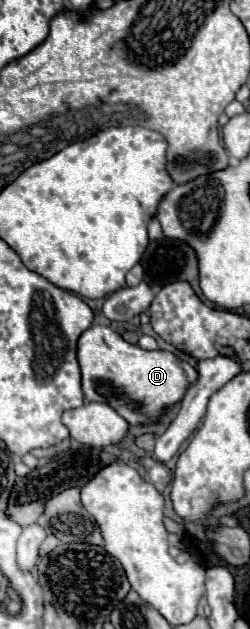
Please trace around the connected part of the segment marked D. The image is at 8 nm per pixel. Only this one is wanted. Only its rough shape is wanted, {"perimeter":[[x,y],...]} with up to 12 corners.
{"perimeter":[[94,325],[82,391],[130,425],[158,423],[198,371]]}

